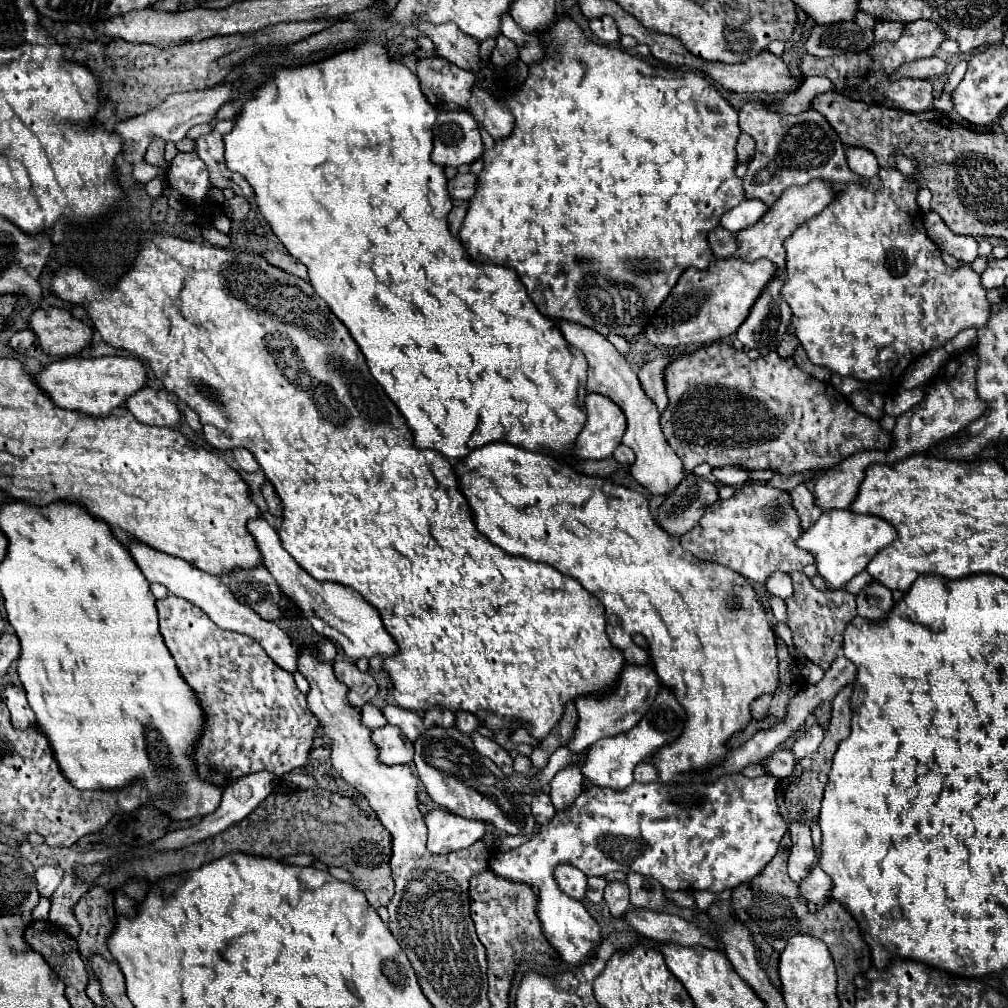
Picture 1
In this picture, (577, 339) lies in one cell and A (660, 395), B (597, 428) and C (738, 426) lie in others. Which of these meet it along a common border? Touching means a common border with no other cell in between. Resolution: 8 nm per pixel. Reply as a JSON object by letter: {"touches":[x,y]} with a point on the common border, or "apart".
{"A":{"touches":[647,393]},"B":{"touches":[617,405]},"C":{"touches":[670,445]}}

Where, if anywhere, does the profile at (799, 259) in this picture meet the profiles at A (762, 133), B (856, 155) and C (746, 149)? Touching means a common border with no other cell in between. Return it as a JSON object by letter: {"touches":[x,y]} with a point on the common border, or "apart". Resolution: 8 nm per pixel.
{"A":{"touches":[852,182]},"B":{"touches":[874,175]},"C":"apart"}

